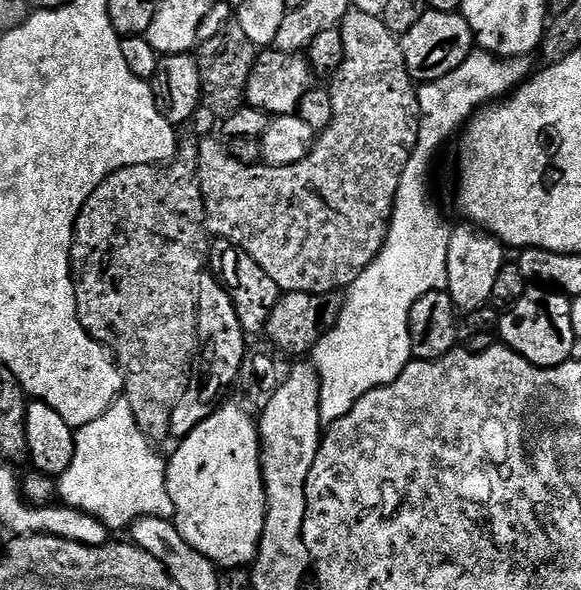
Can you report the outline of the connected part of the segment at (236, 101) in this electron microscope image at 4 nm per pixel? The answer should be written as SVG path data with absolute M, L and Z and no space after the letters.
M236 20L205 41L196 51L199 66L202 105L218 118L226 118L244 105L247 78L257 60L258 47L247 37Z

